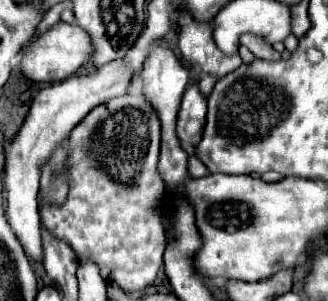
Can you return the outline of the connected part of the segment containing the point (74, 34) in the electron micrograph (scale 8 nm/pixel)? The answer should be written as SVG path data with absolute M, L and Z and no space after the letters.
M58 22L32 42L26 42L26 46L22 46L20 72L32 82L60 82L72 76L90 58L90 52L90 36L80 26Z

